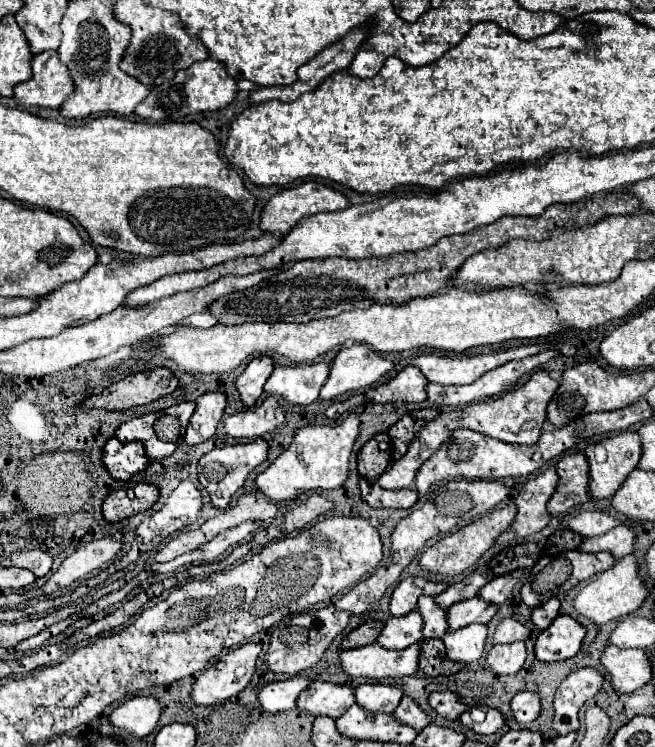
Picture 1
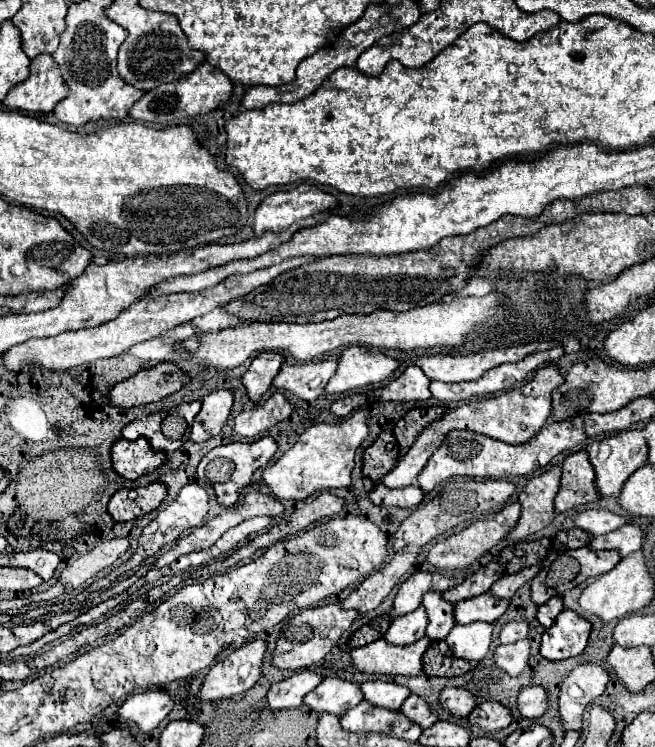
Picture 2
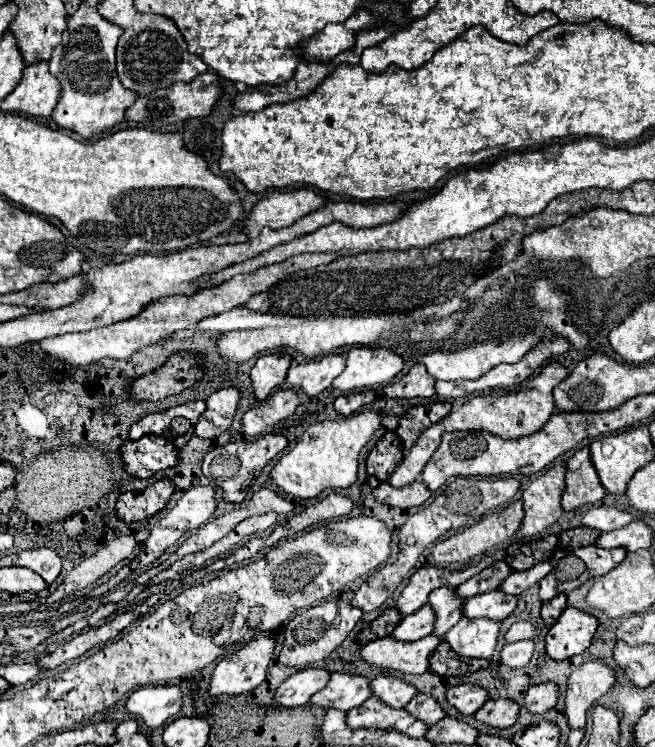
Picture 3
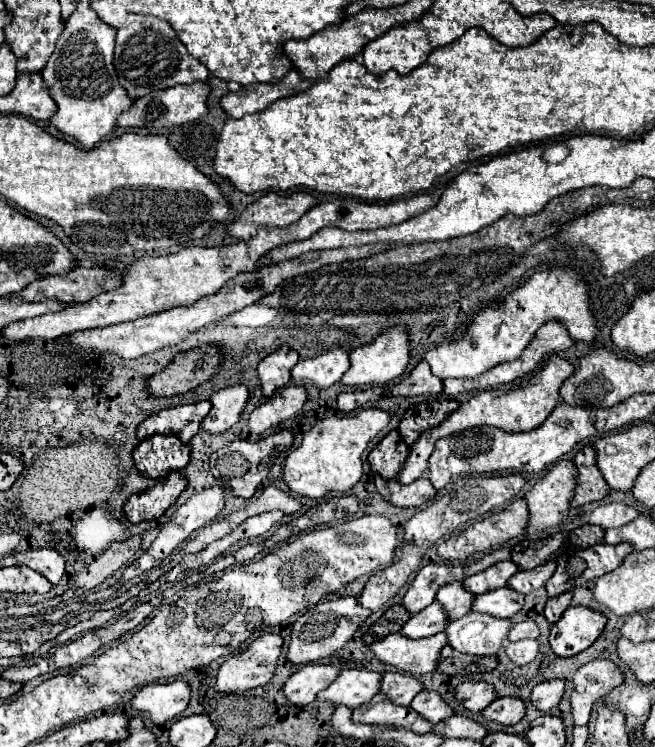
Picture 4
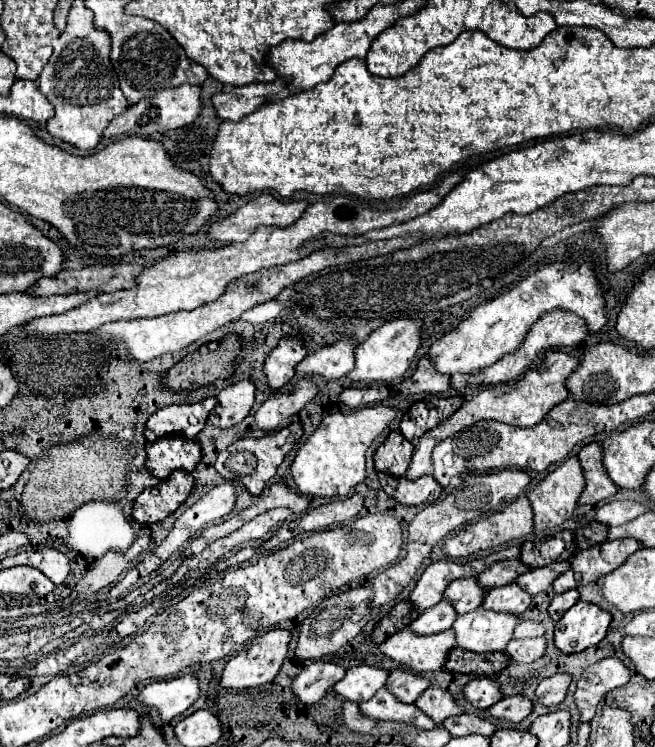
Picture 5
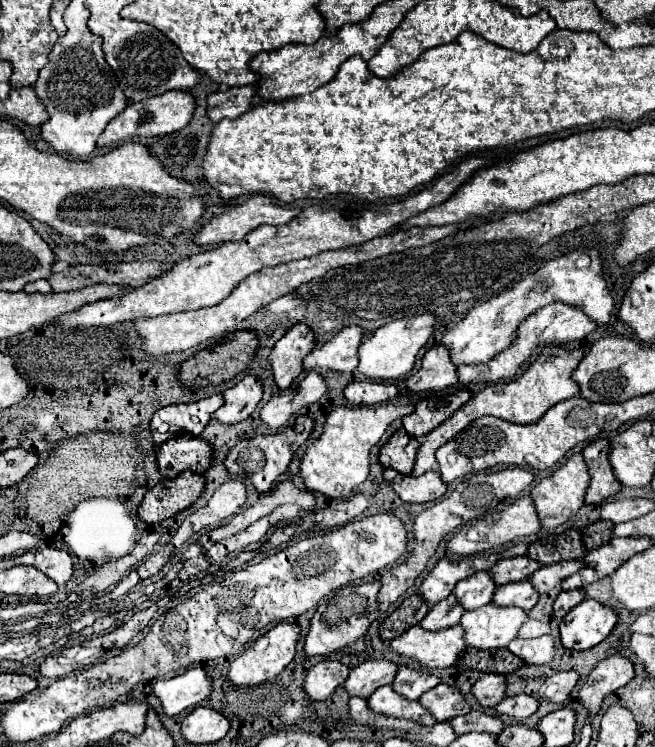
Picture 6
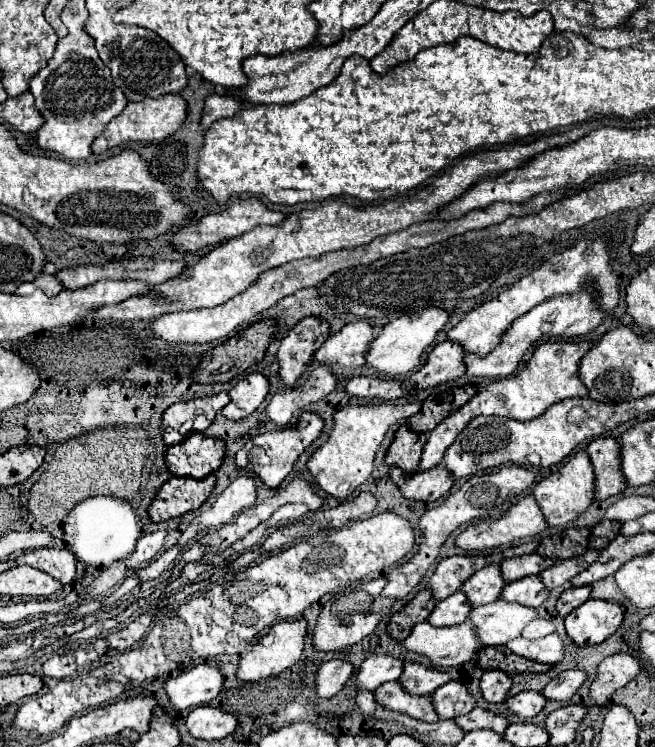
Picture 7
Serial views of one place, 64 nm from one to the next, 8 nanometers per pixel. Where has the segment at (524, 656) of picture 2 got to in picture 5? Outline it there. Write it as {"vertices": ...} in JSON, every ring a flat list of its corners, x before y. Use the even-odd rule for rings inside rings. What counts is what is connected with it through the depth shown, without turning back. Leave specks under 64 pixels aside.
{"vertices":[[546,638,510,640,506,652,514,662,534,662,546,654]]}

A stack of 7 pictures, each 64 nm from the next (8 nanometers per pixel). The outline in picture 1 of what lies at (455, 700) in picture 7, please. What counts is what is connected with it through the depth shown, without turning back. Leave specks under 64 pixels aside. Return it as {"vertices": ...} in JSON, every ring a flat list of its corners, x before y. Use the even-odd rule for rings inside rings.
{"vertices":[[404,696,404,698,402,698,400,706,394,710,394,716,396,716,400,722,404,722,404,724,416,728,416,730,426,728,426,724,430,722,430,716,428,716,410,696]]}

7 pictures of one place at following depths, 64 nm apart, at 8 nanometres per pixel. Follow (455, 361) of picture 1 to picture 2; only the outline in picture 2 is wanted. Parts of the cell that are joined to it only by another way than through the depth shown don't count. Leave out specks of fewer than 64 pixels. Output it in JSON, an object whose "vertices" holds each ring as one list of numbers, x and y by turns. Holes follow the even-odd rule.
{"vertices":[[508,346,480,350,478,354,466,356,420,356,416,364,424,370,430,380,440,382,464,382,464,380,478,380,486,370,508,362]]}

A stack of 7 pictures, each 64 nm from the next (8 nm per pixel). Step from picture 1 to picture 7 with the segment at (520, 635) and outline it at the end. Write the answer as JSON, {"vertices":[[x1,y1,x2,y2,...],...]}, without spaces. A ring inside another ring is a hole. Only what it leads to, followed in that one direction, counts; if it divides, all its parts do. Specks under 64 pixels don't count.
{"vertices":[[536,618,536,620,532,620,532,622,524,628,522,636,524,636,524,638,544,638,544,636,552,634,554,630,556,630,556,628,554,628,554,624,552,624,550,620]]}

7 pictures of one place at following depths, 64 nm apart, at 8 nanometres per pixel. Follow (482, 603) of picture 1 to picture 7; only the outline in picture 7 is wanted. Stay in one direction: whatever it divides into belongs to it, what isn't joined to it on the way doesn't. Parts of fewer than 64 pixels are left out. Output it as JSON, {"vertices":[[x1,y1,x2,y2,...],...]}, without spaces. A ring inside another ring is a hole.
{"vertices":[[528,576,528,578,520,578,516,582,510,582,504,592,502,592,502,600,506,602,518,602,530,608,538,608,546,598,548,598,548,588,544,586,544,582,540,580,540,576]]}

